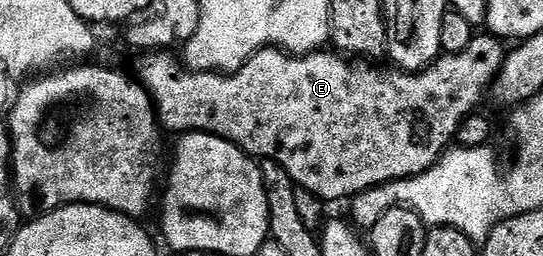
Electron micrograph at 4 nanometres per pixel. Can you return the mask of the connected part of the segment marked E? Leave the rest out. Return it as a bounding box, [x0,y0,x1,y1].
[137,33,508,201]

